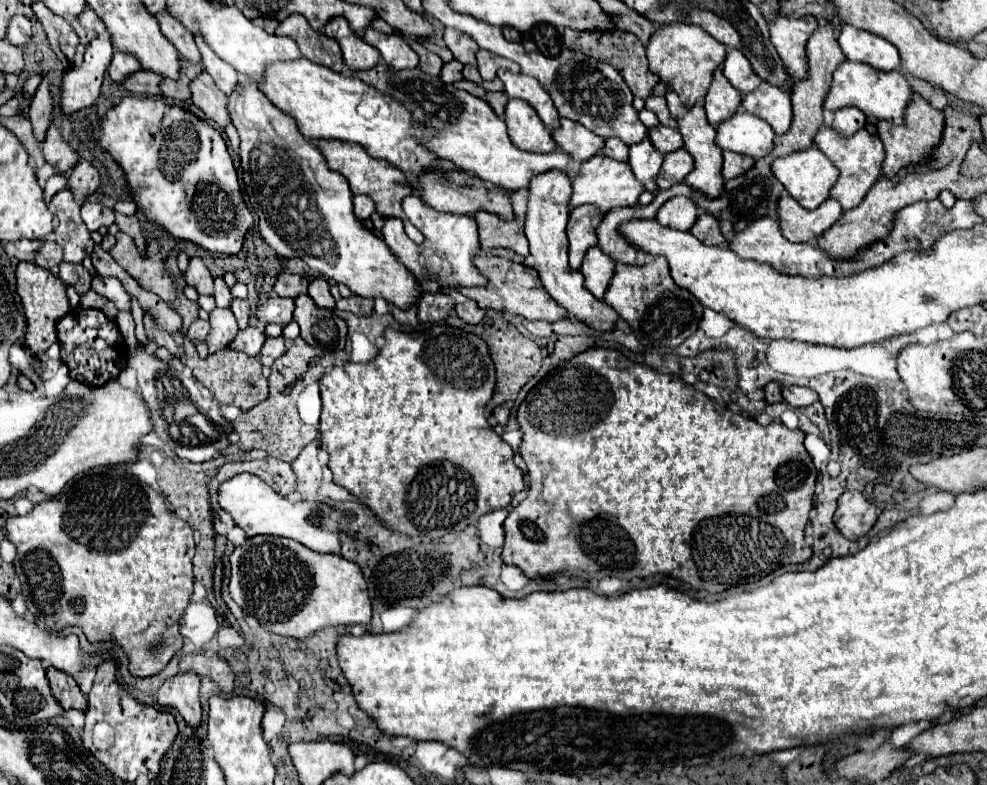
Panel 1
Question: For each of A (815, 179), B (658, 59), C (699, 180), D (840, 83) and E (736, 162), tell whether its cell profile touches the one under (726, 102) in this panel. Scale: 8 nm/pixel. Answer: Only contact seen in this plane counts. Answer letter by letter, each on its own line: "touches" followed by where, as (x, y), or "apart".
A: apart
B: touches (710, 83)
C: touches (706, 117)
D: apart
E: apart

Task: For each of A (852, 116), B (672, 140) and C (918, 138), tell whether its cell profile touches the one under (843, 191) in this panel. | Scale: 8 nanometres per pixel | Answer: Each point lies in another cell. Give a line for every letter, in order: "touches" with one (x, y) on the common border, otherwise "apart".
A: touches (845, 136)
B: apart
C: touches (884, 153)

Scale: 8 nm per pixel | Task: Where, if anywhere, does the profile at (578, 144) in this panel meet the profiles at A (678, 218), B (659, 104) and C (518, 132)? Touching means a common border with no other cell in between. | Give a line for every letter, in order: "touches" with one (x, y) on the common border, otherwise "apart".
A: apart
B: apart
C: touches (553, 140)

